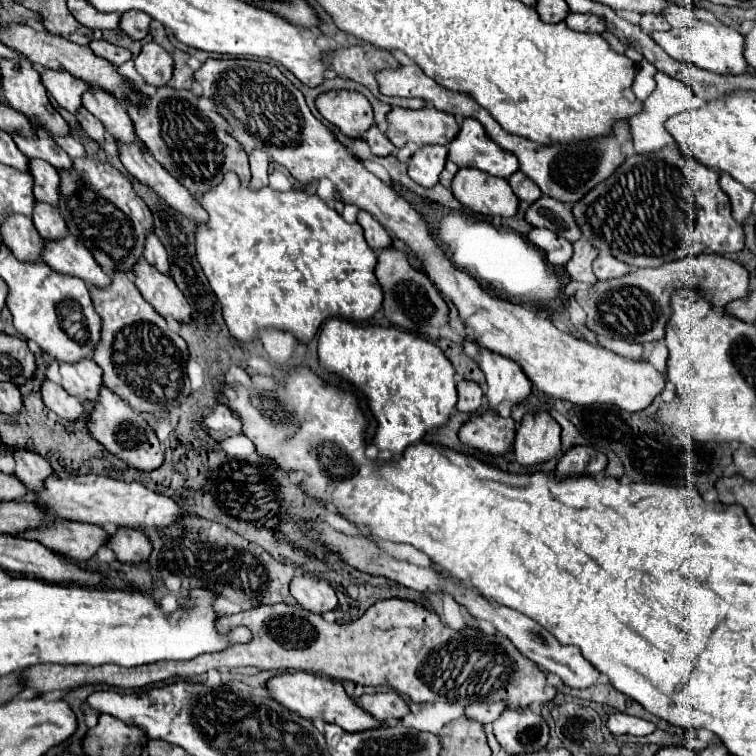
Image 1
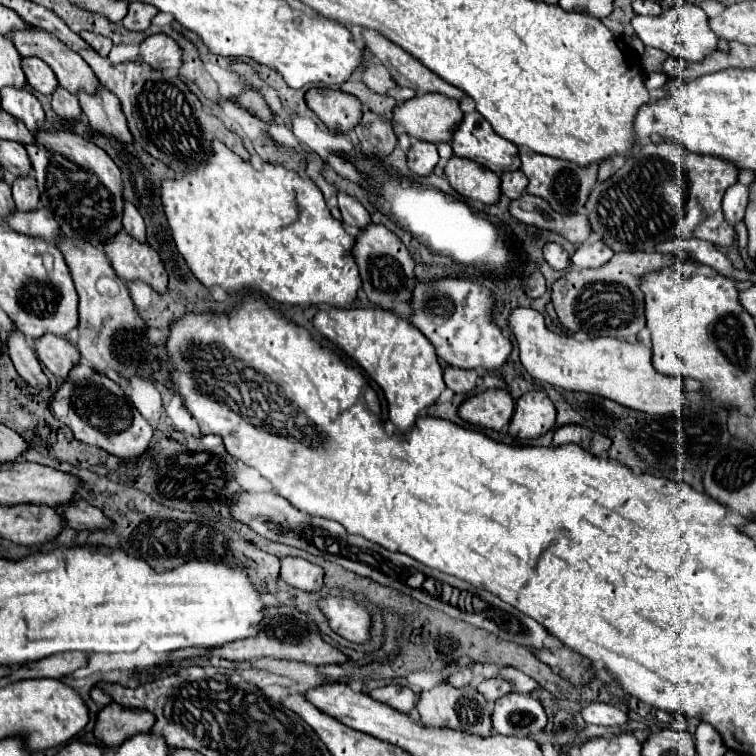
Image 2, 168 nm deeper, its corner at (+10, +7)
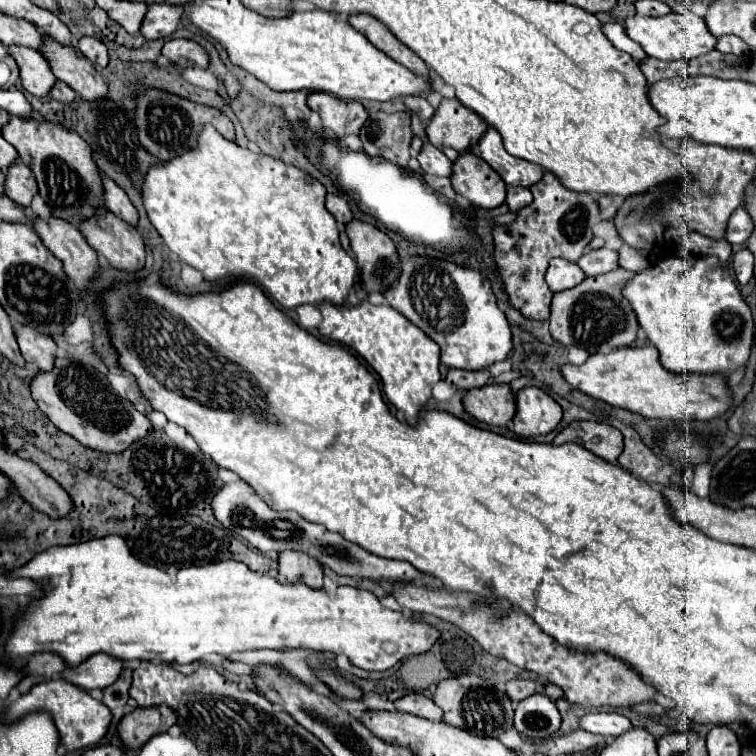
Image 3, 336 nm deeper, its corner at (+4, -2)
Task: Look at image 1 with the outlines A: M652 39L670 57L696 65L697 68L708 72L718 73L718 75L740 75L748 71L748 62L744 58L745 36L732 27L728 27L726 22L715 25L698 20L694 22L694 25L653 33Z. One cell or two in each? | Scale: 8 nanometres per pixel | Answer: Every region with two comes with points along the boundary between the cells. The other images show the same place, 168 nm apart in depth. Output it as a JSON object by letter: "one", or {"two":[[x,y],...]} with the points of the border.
{"A":"one"}

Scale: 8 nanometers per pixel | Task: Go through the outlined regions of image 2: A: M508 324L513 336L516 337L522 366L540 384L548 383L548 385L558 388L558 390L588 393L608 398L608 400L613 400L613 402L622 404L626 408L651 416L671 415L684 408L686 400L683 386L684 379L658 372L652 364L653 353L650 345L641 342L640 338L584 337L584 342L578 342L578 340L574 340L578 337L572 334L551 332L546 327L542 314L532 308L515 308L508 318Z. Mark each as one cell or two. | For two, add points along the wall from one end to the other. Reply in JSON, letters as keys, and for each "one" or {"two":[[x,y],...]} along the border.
{"A":"one"}

